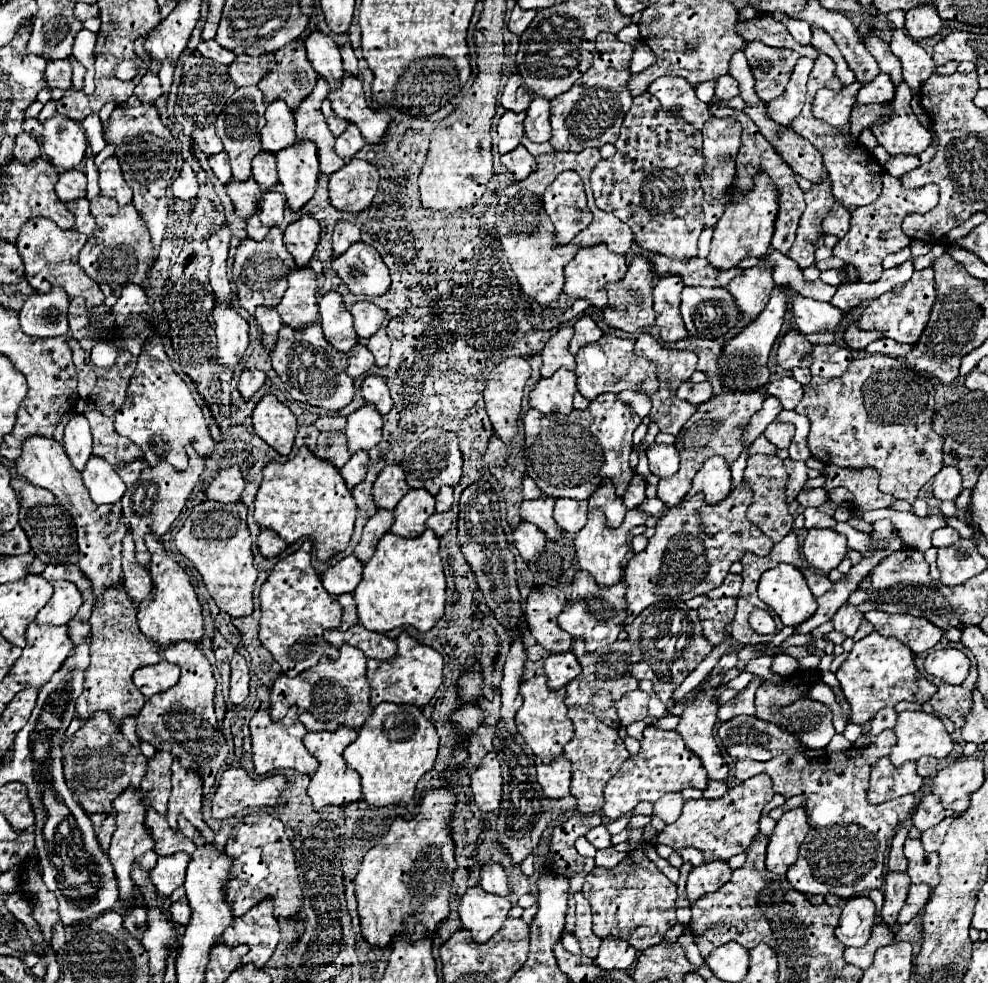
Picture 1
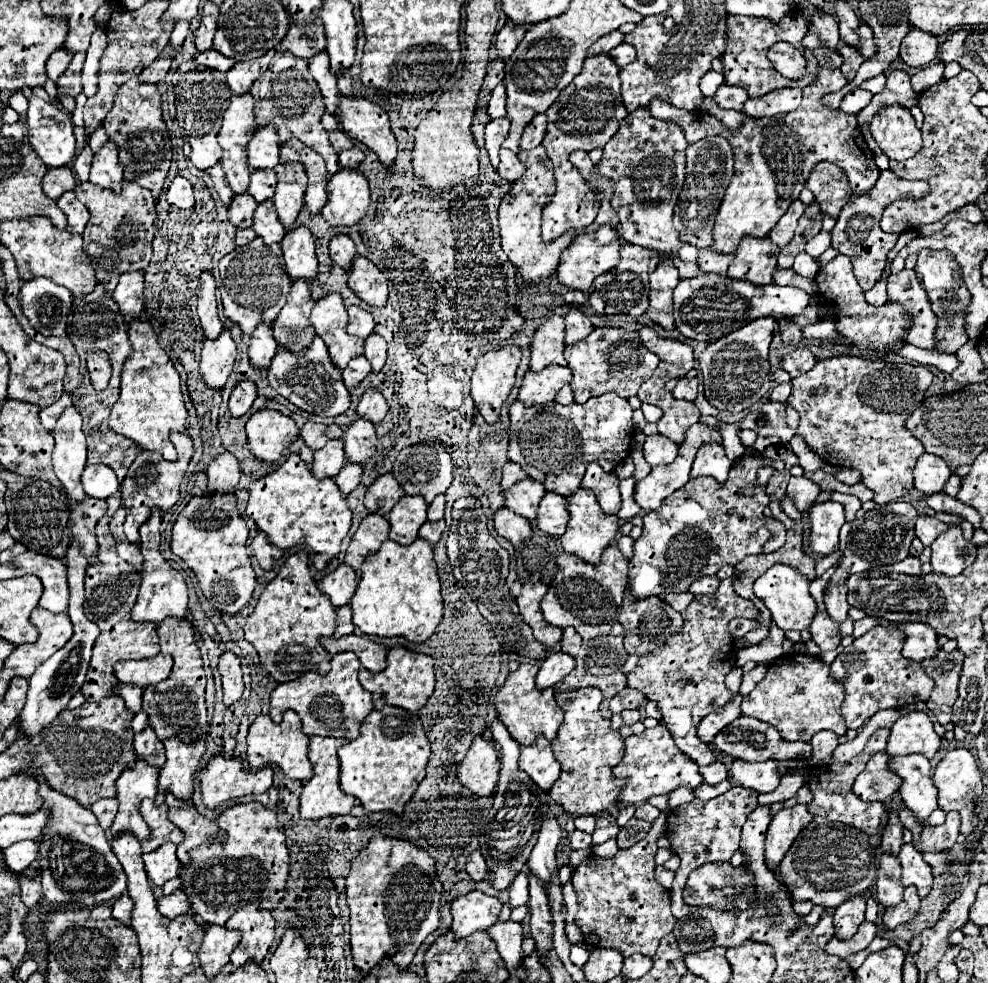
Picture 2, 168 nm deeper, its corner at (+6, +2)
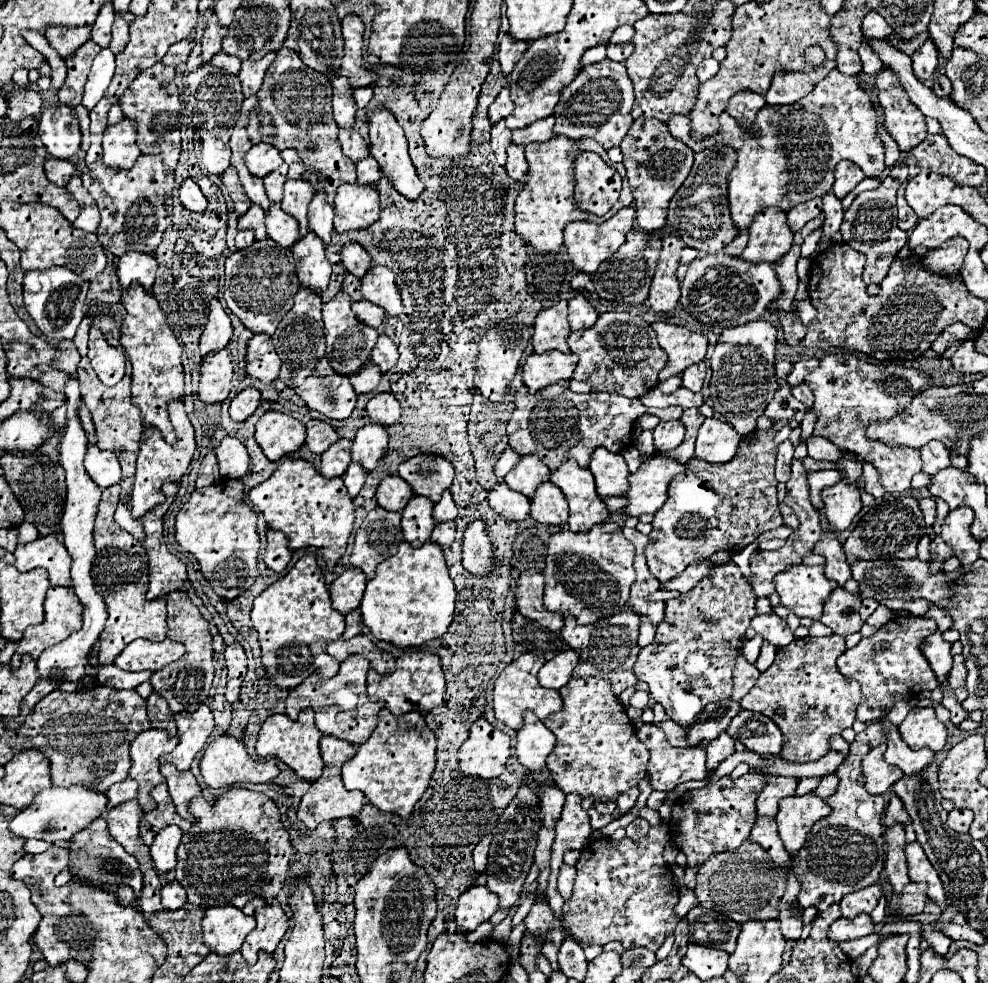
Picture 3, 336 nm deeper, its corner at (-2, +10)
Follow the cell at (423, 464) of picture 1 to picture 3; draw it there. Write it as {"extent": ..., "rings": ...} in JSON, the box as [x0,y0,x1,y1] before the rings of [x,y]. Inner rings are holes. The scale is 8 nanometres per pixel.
{"extent":[397,452,455,502],"rings":[[[429,452],[405,460],[397,472],[411,484],[415,494],[427,496],[433,502],[439,502],[443,490],[447,490],[455,478],[453,464],[447,458]]]}

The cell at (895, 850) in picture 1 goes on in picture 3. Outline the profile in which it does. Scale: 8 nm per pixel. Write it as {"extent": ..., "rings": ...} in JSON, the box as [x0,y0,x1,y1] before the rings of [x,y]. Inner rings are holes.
{"extent":[885,794,911,826],"rings":[[[891,794],[891,800],[889,800],[889,806],[887,806],[887,812],[885,812],[885,826],[893,826],[893,824],[901,824],[901,826],[907,826],[911,822],[907,810],[903,808],[903,802]]]}

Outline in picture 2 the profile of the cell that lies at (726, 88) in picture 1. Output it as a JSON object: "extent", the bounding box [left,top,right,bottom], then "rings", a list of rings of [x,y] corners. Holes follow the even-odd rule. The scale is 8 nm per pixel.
{"extent":[715,84,747,110],"rings":[[[721,84],[717,94],[715,94],[715,102],[719,104],[719,108],[725,108],[725,110],[743,110],[743,104],[747,102],[747,92],[743,88],[737,88],[737,86],[727,86],[727,84]]]}

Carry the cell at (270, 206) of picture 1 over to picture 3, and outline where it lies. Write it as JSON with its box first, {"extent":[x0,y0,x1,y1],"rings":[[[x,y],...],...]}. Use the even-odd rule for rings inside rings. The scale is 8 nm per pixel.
{"extent":[265,204,299,248],"rings":[[[271,204],[265,218],[267,234],[283,248],[291,248],[299,240],[299,226],[293,216],[289,216],[281,204]]]}

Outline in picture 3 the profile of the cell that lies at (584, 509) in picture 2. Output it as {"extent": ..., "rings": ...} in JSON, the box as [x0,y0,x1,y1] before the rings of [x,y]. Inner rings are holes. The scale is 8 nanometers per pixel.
{"extent":[551,460,611,532],"rings":[[[565,460],[563,466],[551,474],[551,482],[561,488],[569,502],[567,524],[571,532],[589,532],[595,524],[611,518],[607,504],[597,494],[593,474],[587,468],[579,468],[575,460]]]}

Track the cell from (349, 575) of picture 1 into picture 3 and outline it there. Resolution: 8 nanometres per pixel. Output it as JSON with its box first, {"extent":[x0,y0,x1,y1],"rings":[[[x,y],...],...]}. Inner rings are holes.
{"extent":[329,566,367,614],"rings":[[[353,566],[347,568],[329,586],[333,608],[339,610],[341,614],[347,614],[349,610],[355,610],[361,604],[365,584],[367,584],[367,578],[363,576],[361,568],[353,568]]]}

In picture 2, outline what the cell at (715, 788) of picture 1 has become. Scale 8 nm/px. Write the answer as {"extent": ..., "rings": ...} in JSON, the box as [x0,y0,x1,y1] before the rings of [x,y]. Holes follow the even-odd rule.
{"extent":[699,762,727,784],"rings":[[[715,762],[715,764],[709,764],[707,768],[699,768],[699,774],[703,776],[703,780],[705,780],[705,784],[717,784],[717,782],[721,782],[721,780],[725,780],[727,778],[727,766],[723,764],[723,762]]]}

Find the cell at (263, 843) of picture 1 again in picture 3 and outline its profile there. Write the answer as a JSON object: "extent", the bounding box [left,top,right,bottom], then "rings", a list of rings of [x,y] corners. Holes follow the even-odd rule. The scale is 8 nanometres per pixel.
{"extent":[177,788,295,908],"rings":[[[231,788],[225,792],[215,806],[211,806],[203,796],[191,802],[191,814],[199,816],[199,828],[191,828],[187,836],[183,834],[179,846],[179,862],[177,862],[177,882],[187,890],[187,902],[195,906],[223,906],[233,904],[243,908],[255,896],[263,896],[265,900],[273,900],[279,896],[285,880],[289,862],[295,854],[291,846],[291,838],[281,824],[279,810],[275,802],[261,792],[245,790],[245,788]]]}

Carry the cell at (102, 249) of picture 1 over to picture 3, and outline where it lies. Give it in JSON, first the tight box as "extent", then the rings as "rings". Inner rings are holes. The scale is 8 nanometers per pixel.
{"extent":[81,156,173,258],"rings":[[[139,156],[131,170],[107,168],[103,166],[103,162],[97,160],[83,168],[81,180],[83,186],[89,190],[89,194],[95,198],[97,208],[101,212],[101,224],[95,234],[107,252],[119,258],[131,250],[145,252],[145,254],[153,254],[157,250],[165,228],[171,224],[171,212],[173,212],[173,172],[167,172],[163,168],[163,162],[159,162],[157,156]]]}

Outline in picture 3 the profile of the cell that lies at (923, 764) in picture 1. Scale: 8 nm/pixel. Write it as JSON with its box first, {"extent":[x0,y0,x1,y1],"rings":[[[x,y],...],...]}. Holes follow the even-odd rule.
{"extent":[883,722,935,776],"rings":[[[883,722],[887,724],[887,752],[885,752],[885,760],[887,764],[899,766],[907,776],[919,774],[921,770],[925,770],[927,766],[931,766],[935,762],[935,752],[931,752],[929,748],[923,750],[911,750],[907,744],[903,744],[897,726],[893,726],[891,722]]]}

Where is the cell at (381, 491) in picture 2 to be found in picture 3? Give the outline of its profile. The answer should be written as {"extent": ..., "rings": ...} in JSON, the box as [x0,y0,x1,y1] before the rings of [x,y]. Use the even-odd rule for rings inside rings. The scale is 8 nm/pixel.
{"extent":[377,476,413,512],"rings":[[[385,476],[377,486],[377,504],[385,510],[401,512],[405,504],[411,500],[413,490],[401,476]]]}

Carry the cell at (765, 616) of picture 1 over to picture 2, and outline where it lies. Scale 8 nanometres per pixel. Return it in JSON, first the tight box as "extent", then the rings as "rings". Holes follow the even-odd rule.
{"extent":[627,578,758,766],"rings":[[[725,578],[721,580],[717,592],[695,596],[693,602],[681,612],[681,632],[669,636],[647,656],[641,656],[637,668],[627,676],[629,688],[639,688],[647,700],[657,702],[663,724],[669,728],[677,748],[699,766],[713,764],[717,758],[711,748],[697,738],[697,726],[711,710],[725,706],[733,698],[733,692],[725,686],[725,676],[735,666],[737,656],[727,624],[737,617],[755,620],[758,614],[755,604],[737,596],[731,578]]]}

